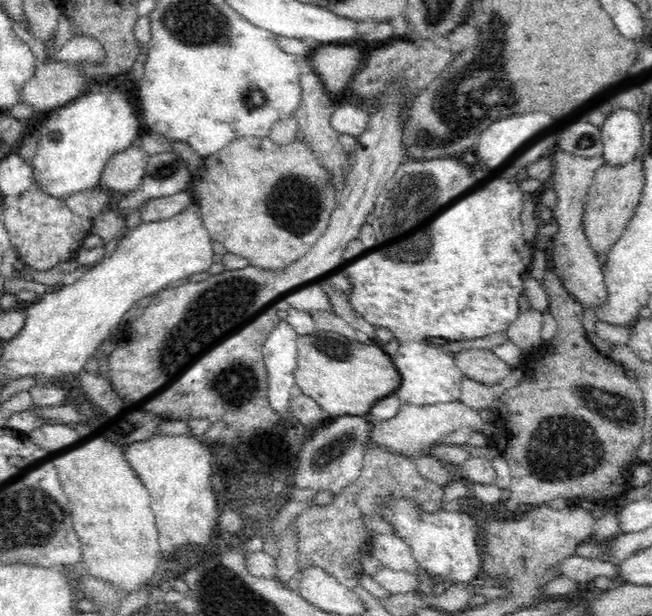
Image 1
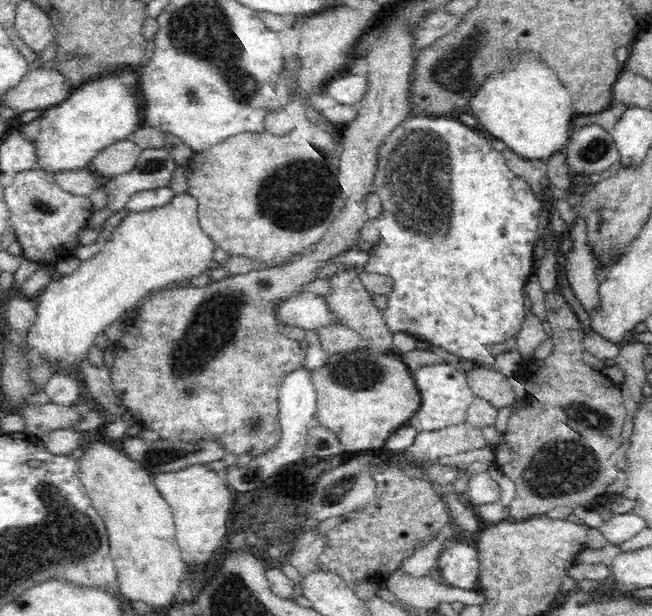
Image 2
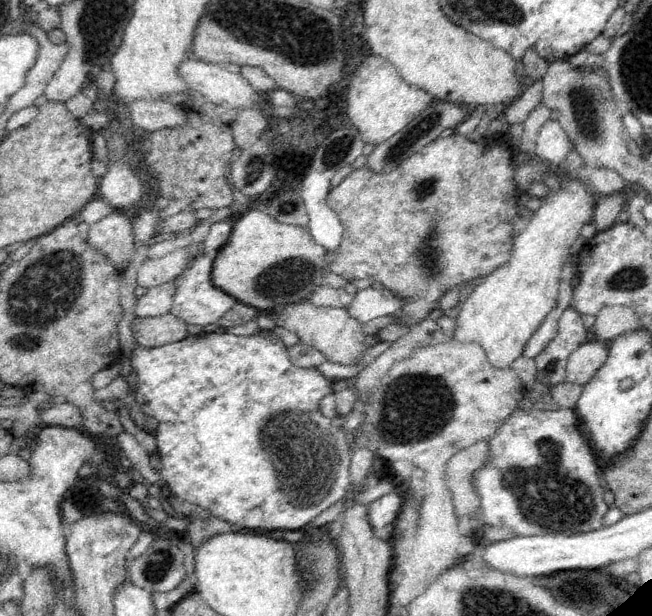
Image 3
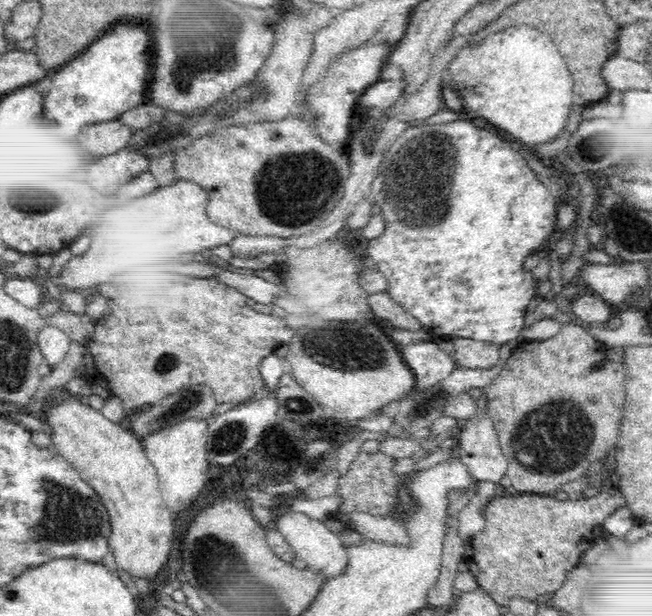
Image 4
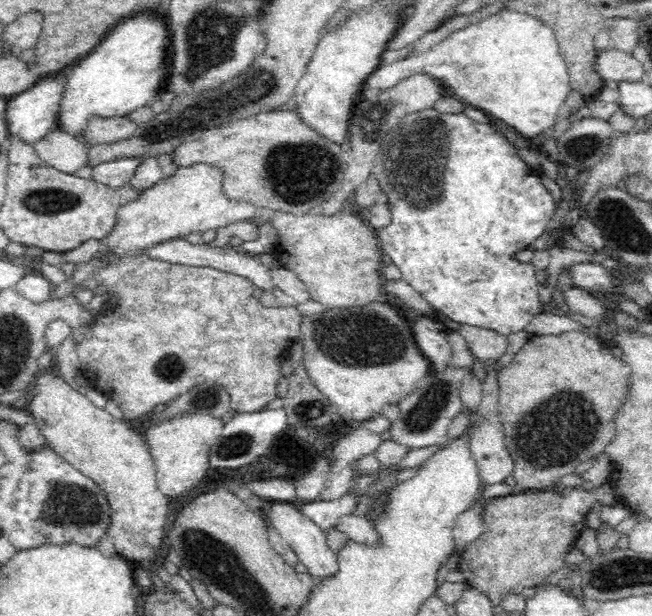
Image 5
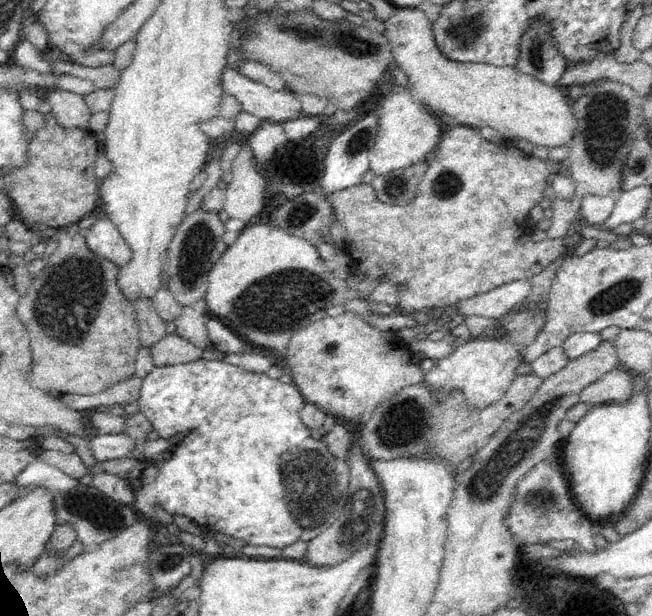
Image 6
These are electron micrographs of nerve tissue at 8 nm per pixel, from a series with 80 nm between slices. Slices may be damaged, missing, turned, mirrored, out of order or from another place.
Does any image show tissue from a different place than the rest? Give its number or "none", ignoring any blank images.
none

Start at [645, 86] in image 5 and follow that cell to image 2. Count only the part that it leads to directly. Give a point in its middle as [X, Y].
[636, 130]

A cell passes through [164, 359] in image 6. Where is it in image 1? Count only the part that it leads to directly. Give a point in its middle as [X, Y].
[484, 366]

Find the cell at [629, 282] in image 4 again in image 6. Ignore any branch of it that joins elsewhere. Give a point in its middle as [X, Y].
[106, 446]

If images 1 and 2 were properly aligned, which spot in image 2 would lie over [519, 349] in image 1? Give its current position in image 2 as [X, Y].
[519, 368]

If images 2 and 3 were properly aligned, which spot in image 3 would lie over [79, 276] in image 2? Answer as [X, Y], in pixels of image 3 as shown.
[571, 232]

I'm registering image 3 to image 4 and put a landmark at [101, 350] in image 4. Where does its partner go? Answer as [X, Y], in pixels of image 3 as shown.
[503, 171]

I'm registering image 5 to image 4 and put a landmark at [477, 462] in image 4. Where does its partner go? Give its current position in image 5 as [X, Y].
[479, 466]

